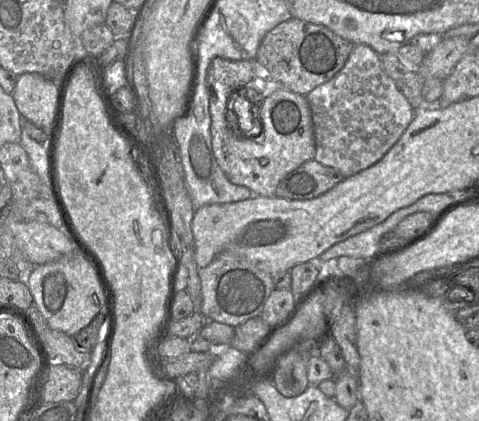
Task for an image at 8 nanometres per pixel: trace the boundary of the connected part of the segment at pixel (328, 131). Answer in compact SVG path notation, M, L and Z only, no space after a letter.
M357 44L343 68L305 97L314 126L319 163L350 177L377 163L400 139L414 116L414 108L384 72L381 56L371 47Z

